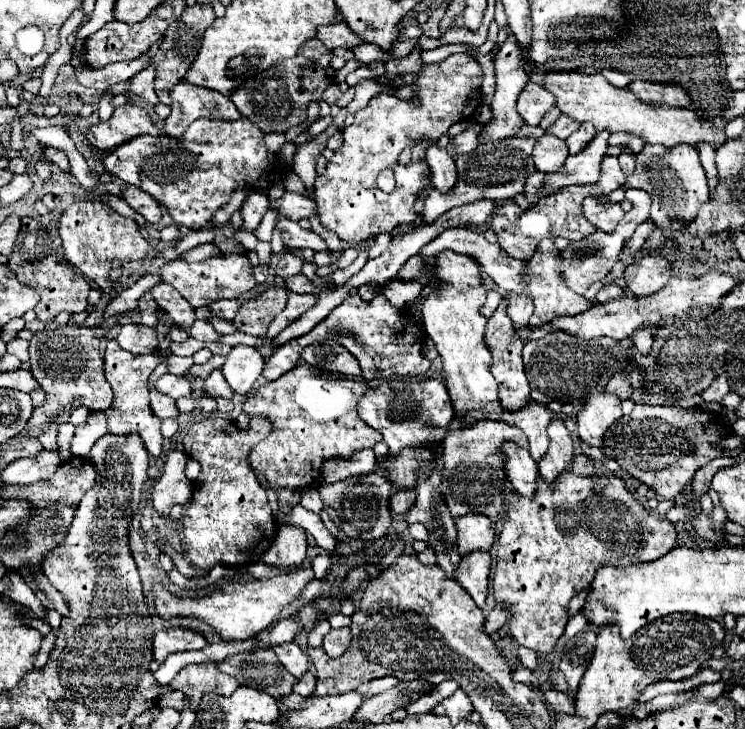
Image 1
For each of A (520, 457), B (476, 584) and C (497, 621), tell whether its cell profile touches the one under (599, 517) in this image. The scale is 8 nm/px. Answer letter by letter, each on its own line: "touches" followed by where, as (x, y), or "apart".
A: touches (533, 493)
B: touches (491, 568)
C: touches (506, 610)

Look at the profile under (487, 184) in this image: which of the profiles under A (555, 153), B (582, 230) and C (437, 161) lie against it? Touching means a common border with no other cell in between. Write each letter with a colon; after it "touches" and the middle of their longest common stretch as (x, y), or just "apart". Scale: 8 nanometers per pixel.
A: touches (532, 152)
B: touches (525, 181)
C: touches (455, 179)

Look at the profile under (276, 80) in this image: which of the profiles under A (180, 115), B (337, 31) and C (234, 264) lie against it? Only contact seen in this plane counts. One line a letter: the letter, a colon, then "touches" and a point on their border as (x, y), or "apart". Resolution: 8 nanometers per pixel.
A: touches (235, 106)
B: touches (323, 44)
C: apart

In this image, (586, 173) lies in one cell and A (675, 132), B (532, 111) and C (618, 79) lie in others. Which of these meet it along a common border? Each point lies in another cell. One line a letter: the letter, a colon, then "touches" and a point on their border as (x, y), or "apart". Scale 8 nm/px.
A: touches (604, 130)
B: apart
C: apart

